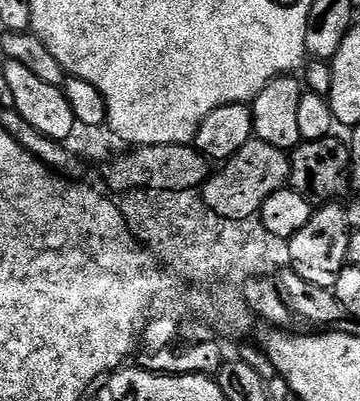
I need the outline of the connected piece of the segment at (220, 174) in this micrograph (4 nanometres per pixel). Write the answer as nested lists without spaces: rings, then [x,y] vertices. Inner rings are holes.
[[[255,139],[248,141],[246,147],[242,147],[242,151],[238,151],[229,161],[223,162],[217,169],[220,170],[217,173],[215,170],[204,182],[202,196],[204,202],[210,207],[210,211],[214,211],[226,219],[253,220],[259,214],[260,208],[266,203],[266,199],[270,199],[270,195],[285,188],[292,180],[292,163],[289,154],[278,147],[270,147],[270,143]]]

